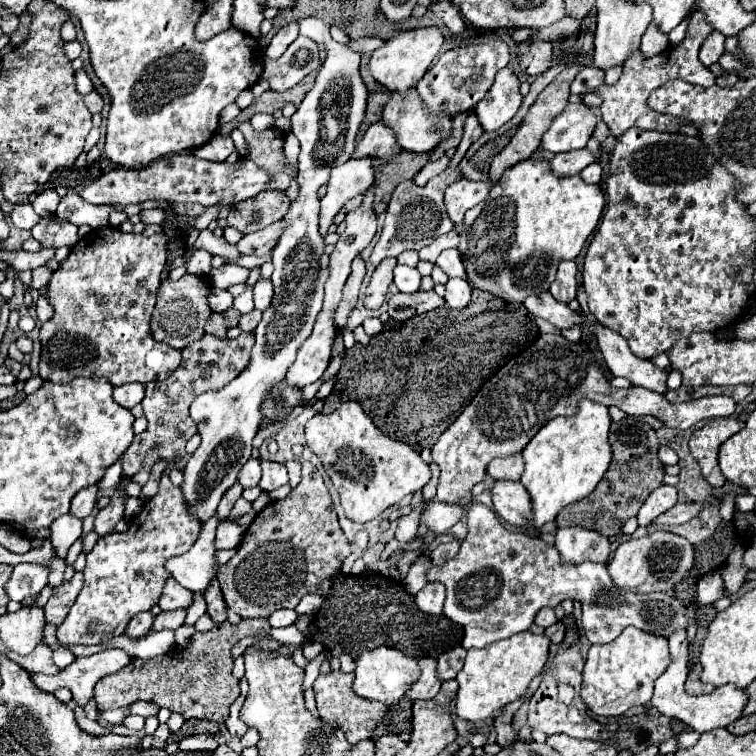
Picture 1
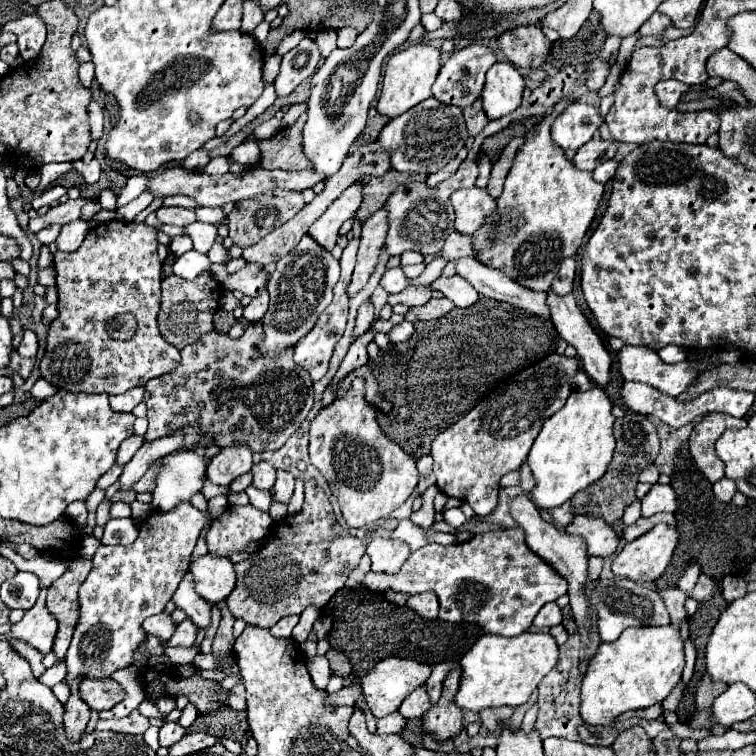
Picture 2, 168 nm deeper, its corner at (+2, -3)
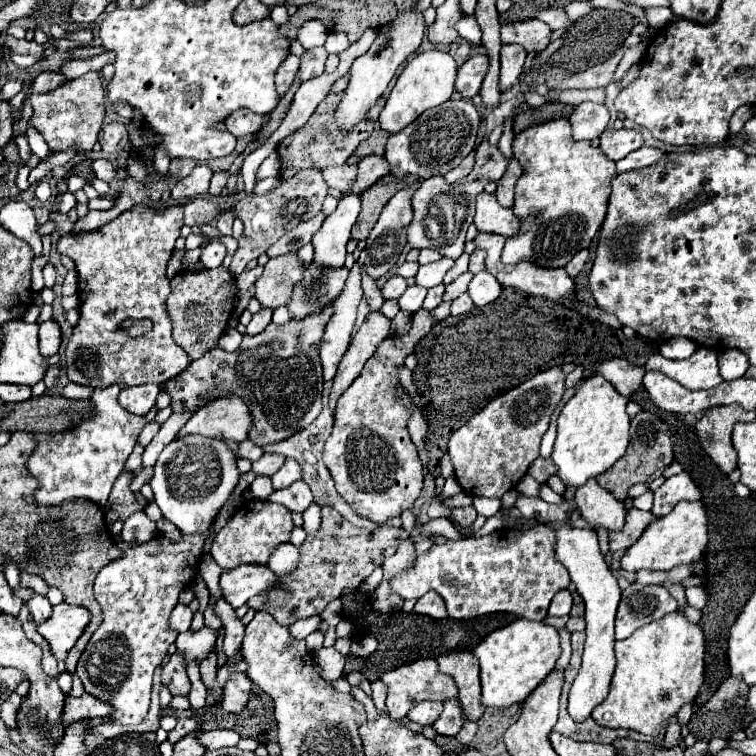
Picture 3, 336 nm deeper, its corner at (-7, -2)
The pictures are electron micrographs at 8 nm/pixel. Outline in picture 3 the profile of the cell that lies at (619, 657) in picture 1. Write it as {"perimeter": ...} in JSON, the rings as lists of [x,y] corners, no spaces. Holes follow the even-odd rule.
{"perimeter":[[[679,611],[637,629],[623,641],[615,641],[615,655],[617,667],[609,695],[591,713],[601,727],[657,735],[665,731],[667,719],[675,715],[681,705],[695,699],[703,683],[705,637],[701,627],[689,623]]]}

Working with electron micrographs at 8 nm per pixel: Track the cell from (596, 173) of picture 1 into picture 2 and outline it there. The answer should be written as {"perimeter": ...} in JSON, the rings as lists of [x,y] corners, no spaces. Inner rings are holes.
{"perimeter":[[[608,160],[608,162],[600,164],[600,166],[594,170],[594,180],[598,180],[598,182],[608,182],[608,180],[614,176],[618,164],[620,164],[618,160]]]}

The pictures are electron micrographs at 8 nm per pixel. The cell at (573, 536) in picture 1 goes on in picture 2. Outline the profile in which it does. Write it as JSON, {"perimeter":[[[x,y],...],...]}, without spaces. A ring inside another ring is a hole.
{"perimeter":[[[578,514],[574,520],[566,526],[568,534],[580,534],[588,544],[588,556],[600,556],[606,558],[616,552],[618,548],[618,536],[610,524],[606,524],[600,518]]]}

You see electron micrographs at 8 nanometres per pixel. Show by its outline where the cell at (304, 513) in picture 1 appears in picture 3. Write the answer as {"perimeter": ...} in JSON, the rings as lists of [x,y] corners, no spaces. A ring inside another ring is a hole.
{"perimeter":[[[321,507],[321,527],[313,533],[307,535],[305,543],[299,545],[299,563],[295,567],[295,571],[287,573],[287,575],[279,575],[277,577],[277,585],[271,587],[269,591],[263,591],[261,595],[255,595],[253,599],[249,599],[249,607],[255,611],[267,611],[273,615],[273,619],[279,625],[291,625],[299,619],[305,617],[313,617],[313,615],[321,615],[321,611],[327,607],[327,603],[335,601],[343,589],[357,589],[357,585],[361,585],[361,579],[365,579],[367,575],[371,575],[371,571],[375,567],[379,567],[383,563],[385,557],[391,557],[399,543],[403,543],[405,539],[409,539],[409,533],[403,531],[401,527],[395,529],[391,525],[379,525],[375,529],[361,529],[355,527],[353,523],[349,523],[347,519],[343,519],[333,507]]]}

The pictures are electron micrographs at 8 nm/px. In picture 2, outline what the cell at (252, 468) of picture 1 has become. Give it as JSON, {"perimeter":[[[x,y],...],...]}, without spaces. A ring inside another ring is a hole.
{"perimeter":[[[260,462],[252,466],[252,474],[254,474],[254,486],[258,490],[270,490],[272,484],[276,482],[276,468],[268,462]]]}

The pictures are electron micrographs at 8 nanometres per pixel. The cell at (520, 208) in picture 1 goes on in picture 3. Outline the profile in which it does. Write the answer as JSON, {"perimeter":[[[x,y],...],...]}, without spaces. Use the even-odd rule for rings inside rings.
{"perimeter":[[[557,119],[549,123],[541,123],[521,131],[513,139],[513,155],[519,159],[523,167],[523,175],[515,185],[515,205],[513,213],[521,219],[519,233],[507,237],[503,247],[503,263],[517,265],[521,261],[533,261],[537,267],[565,267],[569,259],[581,249],[587,249],[601,227],[607,201],[611,195],[611,179],[615,179],[615,161],[605,159],[597,147],[591,147],[591,141],[581,143],[571,139],[571,127],[567,119]]]}

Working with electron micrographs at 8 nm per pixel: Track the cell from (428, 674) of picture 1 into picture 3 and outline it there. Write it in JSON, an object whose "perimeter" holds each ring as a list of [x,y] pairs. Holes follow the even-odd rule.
{"perimeter":[[[421,701],[407,713],[407,717],[419,725],[433,725],[433,721],[441,715],[441,711],[443,711],[441,701]]]}

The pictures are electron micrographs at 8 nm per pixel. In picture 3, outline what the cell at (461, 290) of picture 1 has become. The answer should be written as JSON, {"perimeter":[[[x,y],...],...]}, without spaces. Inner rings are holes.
{"perimeter":[[[481,271],[471,279],[467,293],[477,307],[483,307],[493,299],[497,299],[497,295],[501,293],[501,285],[493,275],[489,275],[487,271]]]}

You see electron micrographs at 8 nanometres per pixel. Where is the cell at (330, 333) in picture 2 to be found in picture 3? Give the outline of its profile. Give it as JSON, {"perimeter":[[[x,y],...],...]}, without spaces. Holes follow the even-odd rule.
{"perimeter":[[[355,261],[341,295],[333,301],[333,315],[325,327],[325,333],[319,343],[319,357],[323,365],[323,379],[329,381],[335,377],[337,365],[345,355],[351,339],[351,331],[357,317],[357,307],[363,297],[361,289],[361,265]]]}

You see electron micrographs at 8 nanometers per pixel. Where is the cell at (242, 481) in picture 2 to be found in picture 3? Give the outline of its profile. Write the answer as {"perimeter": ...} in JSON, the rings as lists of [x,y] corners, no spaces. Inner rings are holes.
{"perimeter":[[[265,453],[259,461],[253,461],[253,467],[251,467],[251,471],[257,475],[257,477],[261,477],[261,475],[265,475],[265,477],[271,477],[279,467],[281,467],[281,463],[285,461],[285,457],[281,457],[281,455],[273,455],[273,453]]]}

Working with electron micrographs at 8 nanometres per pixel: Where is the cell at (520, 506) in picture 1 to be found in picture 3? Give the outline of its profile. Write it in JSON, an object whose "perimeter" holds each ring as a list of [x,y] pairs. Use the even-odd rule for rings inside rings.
{"perimeter":[[[561,523],[555,527],[555,559],[565,565],[565,569],[571,575],[571,581],[577,587],[577,593],[581,595],[585,603],[585,621],[587,621],[587,641],[583,649],[583,661],[581,669],[571,685],[569,693],[569,715],[575,721],[583,721],[591,715],[595,703],[601,703],[601,699],[609,691],[609,683],[615,671],[615,653],[613,653],[613,643],[615,643],[615,633],[613,633],[613,621],[615,621],[615,611],[619,605],[619,585],[617,579],[613,577],[611,569],[607,567],[599,543],[597,543],[597,533],[593,529],[575,529],[567,523]]]}

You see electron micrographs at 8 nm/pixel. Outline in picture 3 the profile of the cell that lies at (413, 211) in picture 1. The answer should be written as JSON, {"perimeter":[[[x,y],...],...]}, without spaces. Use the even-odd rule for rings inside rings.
{"perimeter":[[[483,141],[475,149],[475,167],[473,171],[459,179],[457,183],[445,183],[443,177],[429,177],[423,179],[419,189],[413,193],[413,221],[407,227],[407,243],[413,249],[433,249],[441,251],[441,255],[457,259],[463,253],[463,243],[465,243],[465,233],[469,225],[473,223],[473,199],[477,193],[485,189],[489,181],[499,181],[501,175],[505,173],[507,159],[501,155],[497,145],[489,145]]]}

